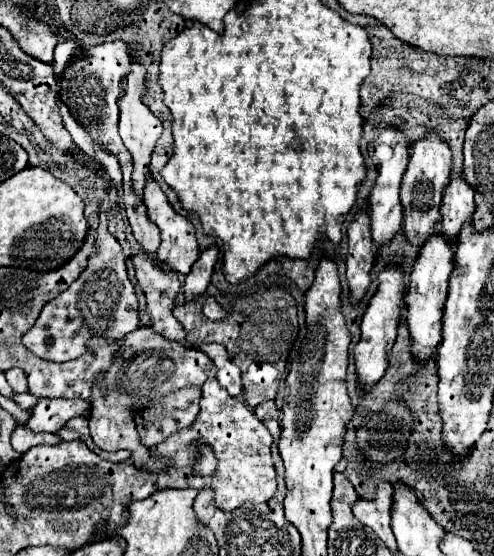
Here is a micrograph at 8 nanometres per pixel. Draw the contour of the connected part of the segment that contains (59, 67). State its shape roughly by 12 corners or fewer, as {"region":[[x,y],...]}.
{"region":[[60,38],[54,50],[56,78],[68,58],[78,52],[74,38]]}

